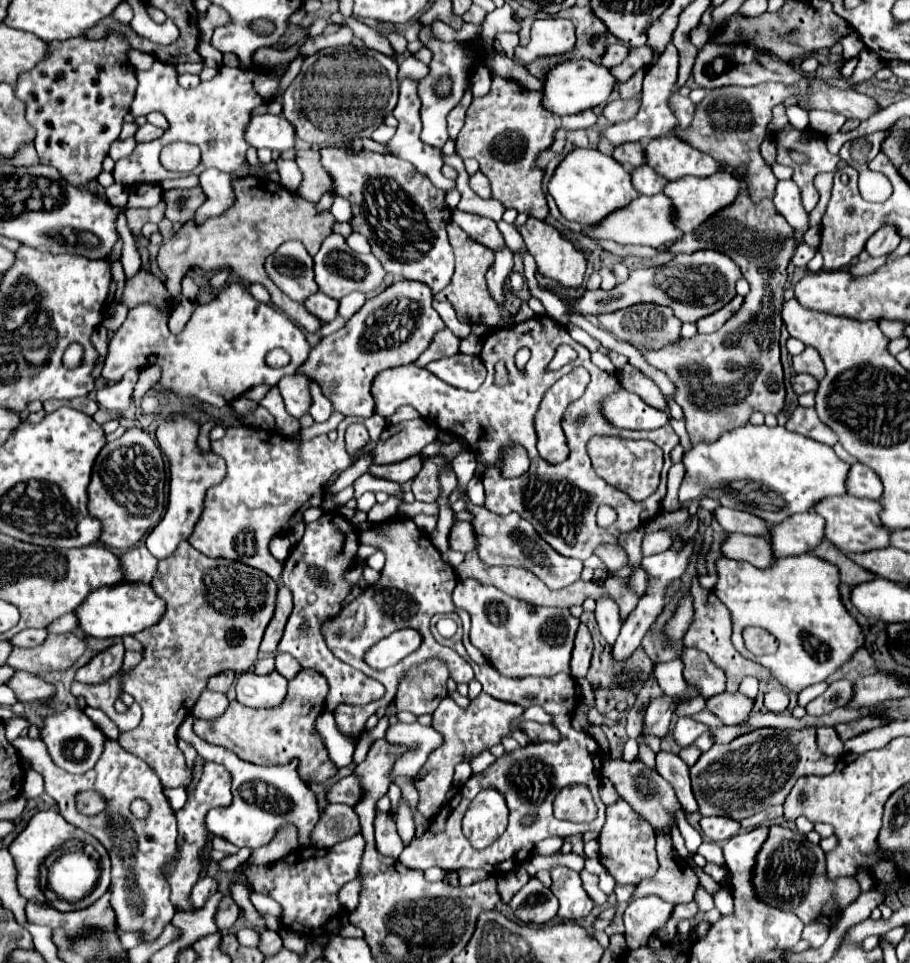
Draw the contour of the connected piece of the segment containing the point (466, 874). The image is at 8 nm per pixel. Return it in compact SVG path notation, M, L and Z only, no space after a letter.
M461 869L458 871L459 875L459 884L461 886L467 886L471 883L484 880L489 877L489 873L486 871L479 870L470 870L470 869Z

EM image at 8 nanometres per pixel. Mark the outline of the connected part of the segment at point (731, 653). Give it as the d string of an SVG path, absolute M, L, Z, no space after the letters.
M693 581L693 585L691 585L691 595L693 595L693 599L695 599L695 605L693 605L693 607L695 607L695 621L693 621L691 629L689 629L689 633L685 635L683 645L705 651L705 653L711 657L711 661L713 661L719 669L725 671L725 675L727 675L727 691L729 691L729 693L735 693L735 691L739 689L739 681L741 681L743 677L749 677L749 675L751 675L751 677L757 677L759 681L769 681L769 679L773 679L773 675L769 673L769 669L765 669L763 665L751 663L749 659L741 657L741 655L735 651L735 647L733 647L731 639L729 639L731 631L725 633L725 635L721 633L721 619L731 619L731 617L729 617L729 609L725 609L725 605L721 605L721 601L715 597L715 593L709 591L709 589L703 589L703 587L699 585L699 581Z

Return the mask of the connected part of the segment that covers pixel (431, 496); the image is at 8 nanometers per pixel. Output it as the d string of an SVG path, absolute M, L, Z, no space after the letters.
M441 455L429 457L423 463L423 469L412 482L411 490L417 501L427 501L433 503L439 495L439 481L437 481L437 473L441 467L449 465L449 461Z

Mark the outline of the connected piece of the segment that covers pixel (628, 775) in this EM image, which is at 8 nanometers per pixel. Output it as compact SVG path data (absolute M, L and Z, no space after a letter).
M607 757L607 759L603 761L601 775L603 775L603 779L609 779L609 781L615 785L619 797L621 797L623 801L627 801L643 819L647 819L647 821L653 825L653 829L663 829L663 831L671 829L671 819L673 819L675 811L677 811L681 805L679 805L679 801L677 801L677 797L675 797L673 787L671 787L657 771L647 769L645 763L641 763L641 761L627 763L627 761L623 761L623 759Z

